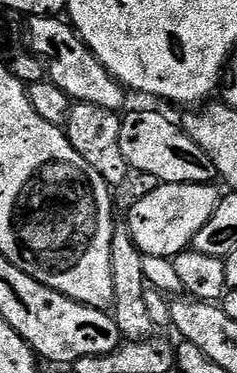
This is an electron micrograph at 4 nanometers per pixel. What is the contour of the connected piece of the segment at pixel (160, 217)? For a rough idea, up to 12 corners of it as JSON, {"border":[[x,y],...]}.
{"border":[[163,183],[130,206],[142,255],[172,259],[211,221],[213,183]]}

